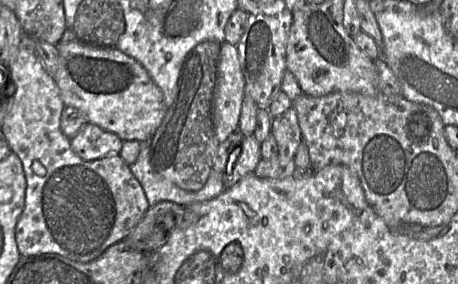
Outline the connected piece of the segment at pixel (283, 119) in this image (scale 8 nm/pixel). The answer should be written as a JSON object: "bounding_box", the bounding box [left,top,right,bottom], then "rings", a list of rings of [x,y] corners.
{"bounding_box":[271,107,303,158],"rings":[[[293,107],[272,118],[271,133],[276,139],[279,155],[294,158],[303,137],[297,112]]]}

